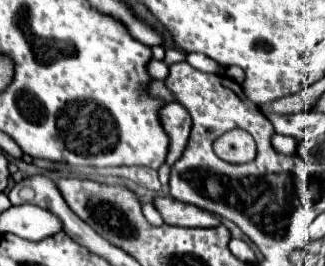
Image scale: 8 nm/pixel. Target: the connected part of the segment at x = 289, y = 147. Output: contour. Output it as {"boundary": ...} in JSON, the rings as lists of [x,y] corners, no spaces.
{"boundary":[[[273,135],[271,145],[273,145],[275,151],[279,151],[279,153],[283,153],[283,155],[293,155],[293,153],[297,153],[297,139],[291,139],[291,137]]]}

